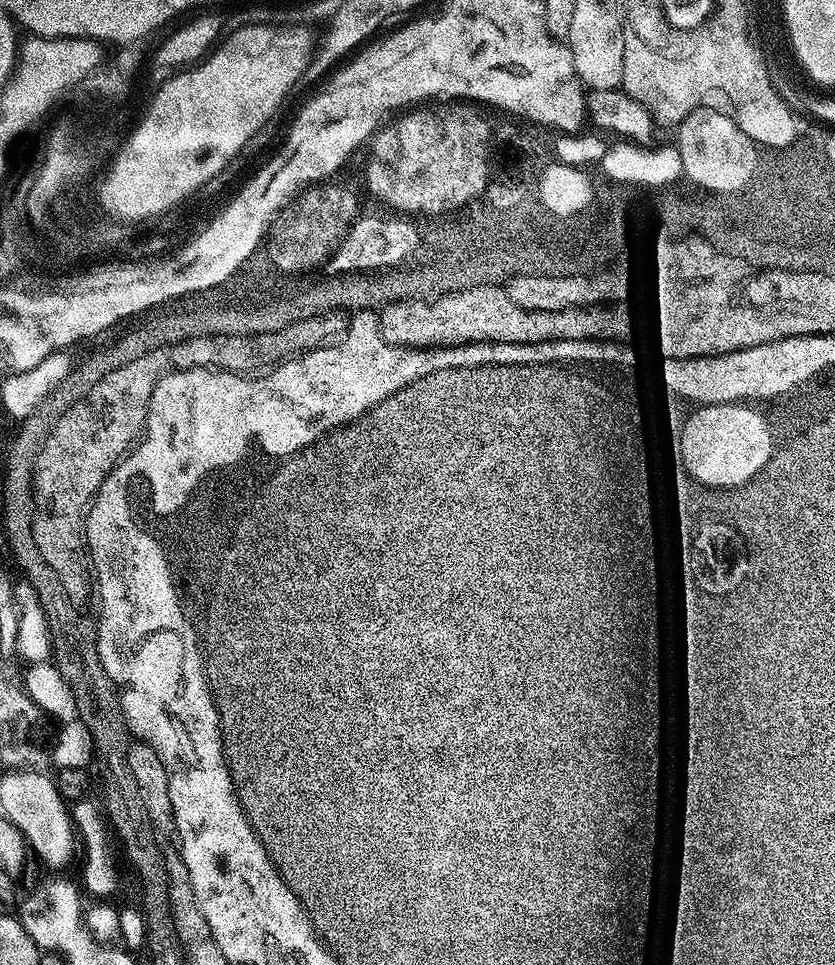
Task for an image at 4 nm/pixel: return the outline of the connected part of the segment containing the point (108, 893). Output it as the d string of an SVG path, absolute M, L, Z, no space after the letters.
M92 744L92 757L81 767L84 770L85 793L73 805L72 817L83 847L84 844L86 846L87 862L84 866L84 880L87 888L98 895L95 897L114 902L122 898L122 902L128 902L126 896L140 896L140 900L142 900L144 896L152 896L152 888L148 888L148 884L144 884L144 880L136 880L136 860L132 860L132 852L128 852L128 843L125 843L124 836L120 836L120 824L116 824L116 820L112 820L112 798L108 796L108 792L110 792L108 768L112 769L112 766L113 764L107 763L101 758L100 744Z

